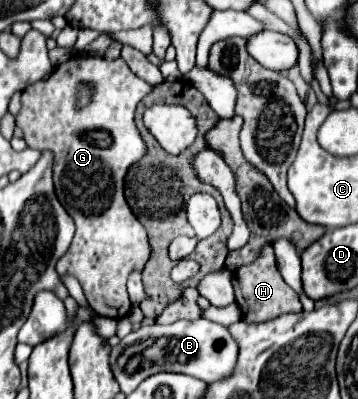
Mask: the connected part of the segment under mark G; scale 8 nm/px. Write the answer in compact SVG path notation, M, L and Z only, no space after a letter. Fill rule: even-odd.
M72 54L70 60L58 64L58 68L50 74L50 78L40 80L28 86L22 92L22 110L16 118L16 126L24 132L24 140L28 148L34 150L50 150L54 154L54 190L64 206L64 210L76 222L76 234L68 248L68 252L58 260L58 274L72 274L84 288L84 296L92 310L100 316L122 318L130 310L130 298L126 292L126 280L132 270L142 270L150 256L150 244L144 226L132 214L124 198L124 176L126 170L146 154L144 140L138 134L134 124L134 110L138 102L152 90L152 84L144 82L126 66L122 58L106 60L96 56L80 56ZM80 84L90 84L92 94L90 102L84 108L78 108L78 88Z

